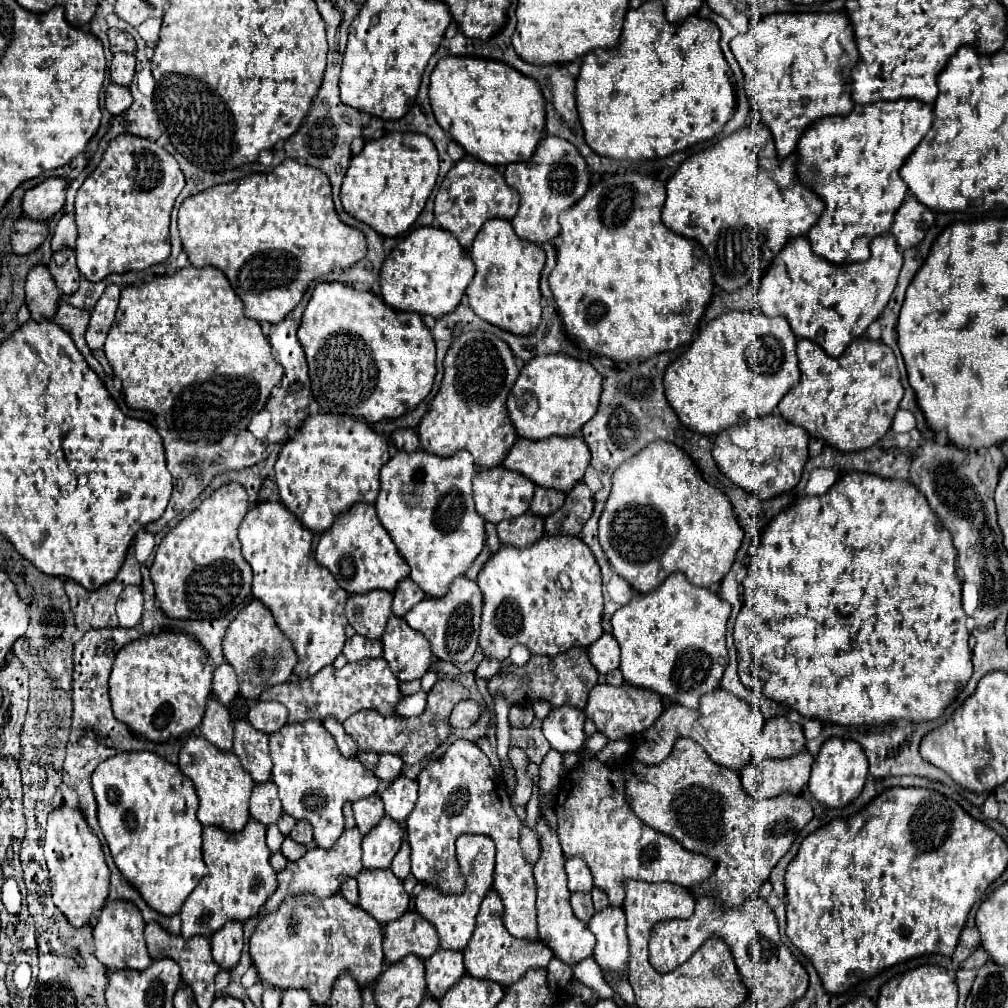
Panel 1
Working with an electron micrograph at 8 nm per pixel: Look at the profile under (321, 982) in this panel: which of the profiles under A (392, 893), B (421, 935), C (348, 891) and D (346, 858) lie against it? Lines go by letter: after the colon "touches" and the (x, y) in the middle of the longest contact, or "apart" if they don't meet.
A: touches (370, 915)
B: touches (382, 944)
C: touches (347, 899)
D: touches (301, 895)

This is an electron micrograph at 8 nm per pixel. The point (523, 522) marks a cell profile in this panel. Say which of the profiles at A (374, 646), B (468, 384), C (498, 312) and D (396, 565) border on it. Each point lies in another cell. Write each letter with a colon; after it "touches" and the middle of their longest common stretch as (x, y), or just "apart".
A: apart
B: apart
C: apart
D: apart

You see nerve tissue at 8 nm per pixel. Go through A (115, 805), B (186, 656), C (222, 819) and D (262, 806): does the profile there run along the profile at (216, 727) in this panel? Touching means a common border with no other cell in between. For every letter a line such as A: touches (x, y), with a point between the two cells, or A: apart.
A: apart
B: touches (203, 713)
C: touches (211, 742)
D: apart

